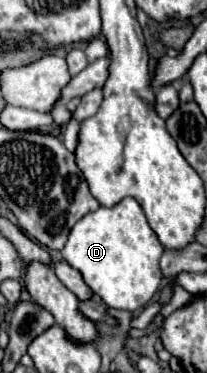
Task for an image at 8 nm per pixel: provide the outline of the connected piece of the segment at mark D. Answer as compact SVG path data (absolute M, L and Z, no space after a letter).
M123 198L113 208L101 206L99 210L85 214L71 228L61 254L75 270L81 272L93 294L97 294L111 308L135 312L143 308L159 290L159 258L163 254L163 246L147 224L143 208L135 198Z

